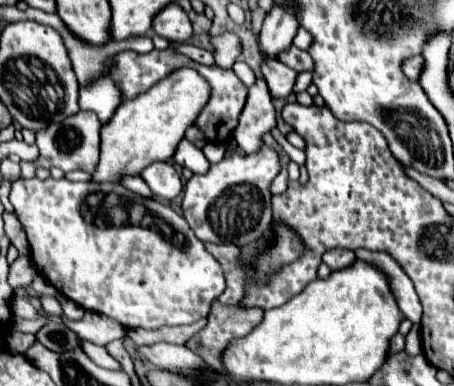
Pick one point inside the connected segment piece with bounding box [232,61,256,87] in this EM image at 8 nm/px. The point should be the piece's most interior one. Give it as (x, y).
(244, 73)

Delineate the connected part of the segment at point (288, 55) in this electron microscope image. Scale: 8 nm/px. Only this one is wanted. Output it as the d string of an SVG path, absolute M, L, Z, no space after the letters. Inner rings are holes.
M292 45L286 53L280 53L280 61L282 61L284 65L288 65L290 69L294 69L296 73L312 71L312 69L314 69L312 57L310 57L306 51L302 51L302 49L294 47L294 45Z

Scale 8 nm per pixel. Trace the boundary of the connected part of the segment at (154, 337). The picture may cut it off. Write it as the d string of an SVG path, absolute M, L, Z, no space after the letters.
M206 317L202 321L196 321L194 325L182 325L182 327L160 327L154 331L142 331L136 329L138 341L148 341L148 345L154 343L174 343L174 345L184 345L194 333L198 333L206 325Z

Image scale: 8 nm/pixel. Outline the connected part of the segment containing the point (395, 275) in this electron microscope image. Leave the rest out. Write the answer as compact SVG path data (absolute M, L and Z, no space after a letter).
M356 249L354 251L358 259L364 259L366 263L374 263L376 267L382 267L382 271L388 275L392 291L396 295L398 307L400 311L414 323L420 325L422 319L422 305L418 301L418 295L414 291L412 281L408 279L408 275L402 271L402 267L388 255L388 253L374 253L368 249Z

